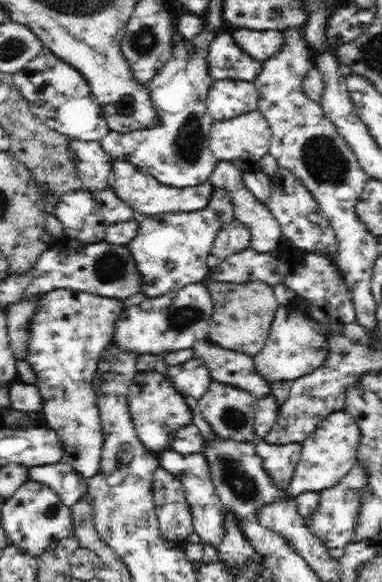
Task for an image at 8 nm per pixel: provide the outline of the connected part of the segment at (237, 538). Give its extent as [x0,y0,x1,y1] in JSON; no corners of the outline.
[201,511,255,563]

